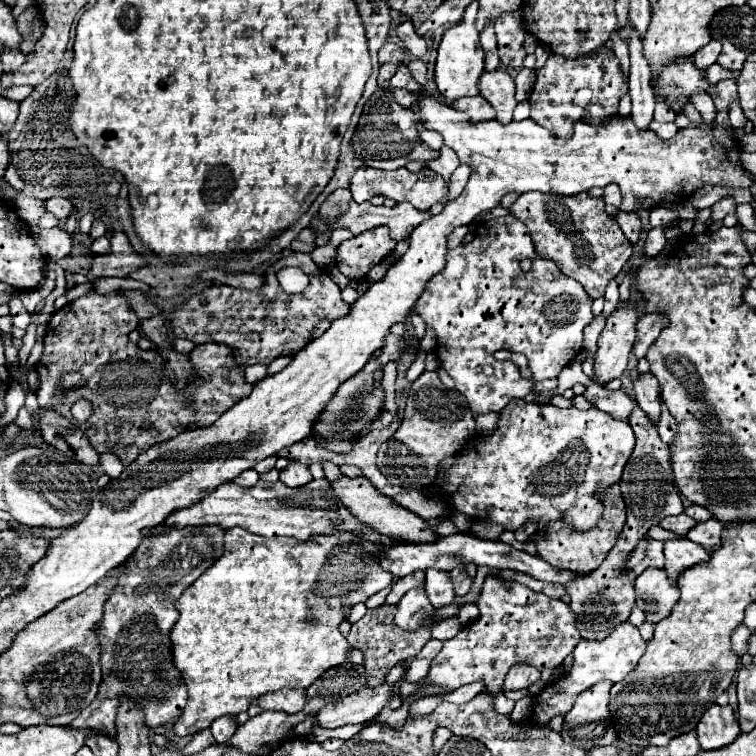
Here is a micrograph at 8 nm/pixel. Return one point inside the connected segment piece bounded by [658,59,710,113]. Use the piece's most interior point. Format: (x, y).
(678, 81)

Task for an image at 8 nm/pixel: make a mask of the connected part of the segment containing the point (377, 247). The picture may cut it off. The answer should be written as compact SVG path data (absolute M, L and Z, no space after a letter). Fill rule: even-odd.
M388 227L368 229L340 243L336 267L350 279L362 279L370 267L378 265L394 249L394 245L396 241L390 239Z

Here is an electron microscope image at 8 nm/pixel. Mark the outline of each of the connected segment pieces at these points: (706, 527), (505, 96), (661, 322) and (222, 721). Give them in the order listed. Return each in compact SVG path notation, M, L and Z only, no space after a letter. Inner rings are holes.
M708 519L704 523L698 523L696 527L692 527L688 531L688 539L694 543L700 543L704 547L718 547L722 543L722 523L718 523L718 519Z
M486 71L482 73L480 81L478 81L478 89L480 95L494 105L496 109L496 121L500 123L510 123L512 121L512 111L516 107L516 99L514 99L514 79L504 71Z
M646 313L638 319L636 323L636 331L638 331L638 337L636 337L636 343L634 343L634 355L640 359L646 355L648 347L656 341L656 337L660 335L660 331L664 327L668 327L670 321L666 319L664 313Z
M228 715L228 717L220 717L220 719L216 719L216 721L212 723L210 731L212 731L216 743L226 743L226 741L234 735L236 723L234 723L234 719L232 719L230 715Z

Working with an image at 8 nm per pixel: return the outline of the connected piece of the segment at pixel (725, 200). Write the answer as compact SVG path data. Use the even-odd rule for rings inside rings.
M722 197L718 203L712 205L712 215L710 221L722 221L728 213L736 211L736 201L734 197Z

